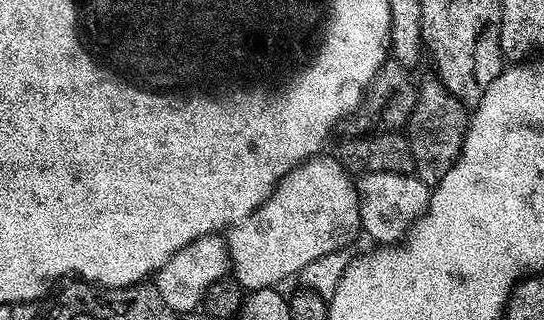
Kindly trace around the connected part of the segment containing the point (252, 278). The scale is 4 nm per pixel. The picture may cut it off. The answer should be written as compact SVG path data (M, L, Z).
M325 153L309 158L292 169L273 189L268 200L251 216L228 230L227 242L232 276L242 290L248 292L280 286L281 281L291 276L294 278L315 259L348 248L347 245L362 230L360 206L356 182L336 156L329 157Z

